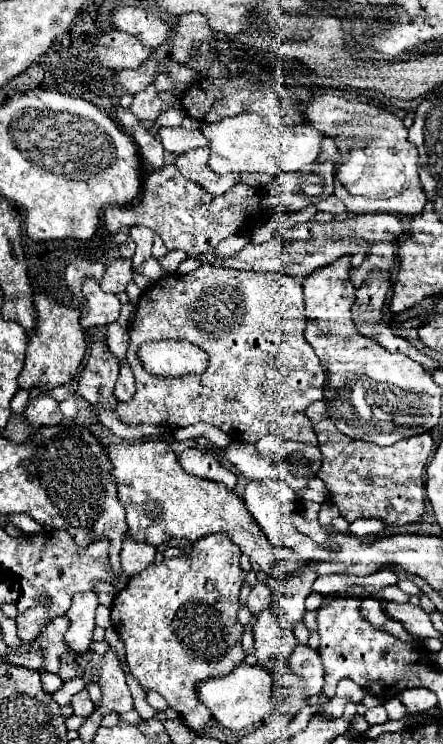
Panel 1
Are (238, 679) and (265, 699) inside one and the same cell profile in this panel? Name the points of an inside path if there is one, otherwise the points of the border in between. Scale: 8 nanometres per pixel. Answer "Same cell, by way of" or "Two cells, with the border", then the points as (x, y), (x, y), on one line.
Same cell, by way of (258, 696)

